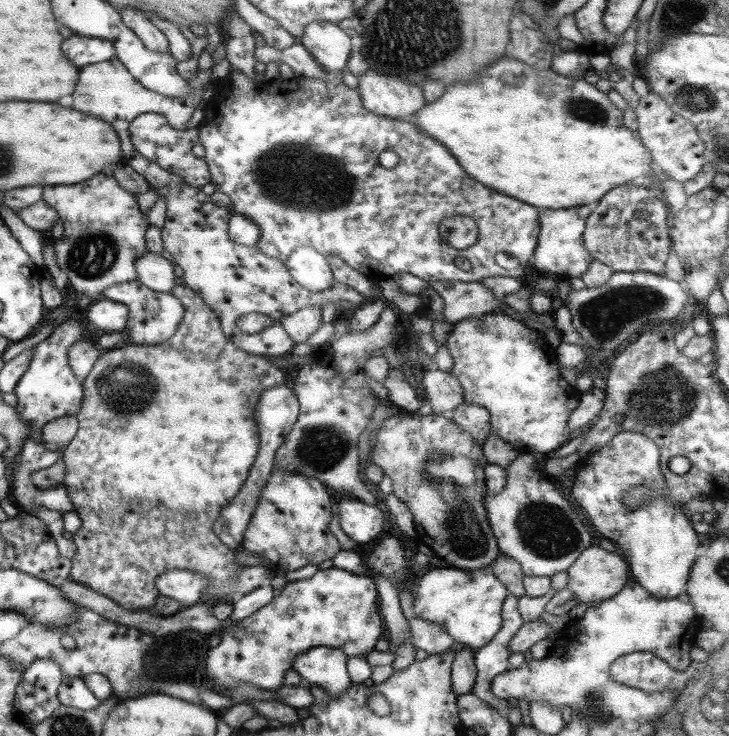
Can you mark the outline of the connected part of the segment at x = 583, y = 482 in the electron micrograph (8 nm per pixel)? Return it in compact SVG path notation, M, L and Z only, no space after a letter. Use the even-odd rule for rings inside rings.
M631 432L617 434L587 460L581 460L576 464L571 496L585 512L591 526L603 538L613 543L617 548L617 554L625 558L629 572L639 586L655 598L675 598L684 592L689 570L697 558L695 550L703 538L694 532L688 514L679 505L665 500L665 480L660 471L659 458L658 446L643 434ZM635 486L647 487L650 489L650 495L647 495L635 510L629 510L621 499L625 492Z

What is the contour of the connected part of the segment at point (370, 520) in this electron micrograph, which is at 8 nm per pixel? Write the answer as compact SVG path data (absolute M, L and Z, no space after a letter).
M343 498L336 508L340 530L354 543L367 544L382 532L385 516L378 505Z

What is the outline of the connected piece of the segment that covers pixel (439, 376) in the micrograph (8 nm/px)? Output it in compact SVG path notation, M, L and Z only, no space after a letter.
M433 368L422 378L426 397L431 403L432 413L437 416L448 416L463 403L461 386L449 371Z

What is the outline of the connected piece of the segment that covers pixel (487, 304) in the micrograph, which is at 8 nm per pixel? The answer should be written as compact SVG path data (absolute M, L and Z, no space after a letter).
M429 281L431 287L443 301L443 324L448 327L460 319L479 317L497 308L497 300L491 290L487 290L480 281Z

